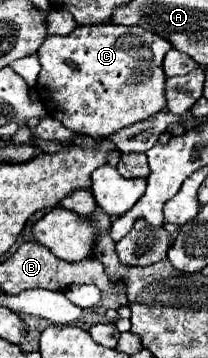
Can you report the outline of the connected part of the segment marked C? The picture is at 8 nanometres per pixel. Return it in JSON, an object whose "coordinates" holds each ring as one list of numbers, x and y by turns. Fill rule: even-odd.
{"coordinates":[[105,24,105,26,77,26,67,36,47,36,45,44,39,46,39,62,41,72,37,80,37,94,47,114,57,118,65,128,87,134,91,138,109,136,125,126,135,122,147,120,153,114,165,108,165,72,163,72,163,58,173,48,167,38,155,36,155,32,139,26,119,26,119,24]]}

